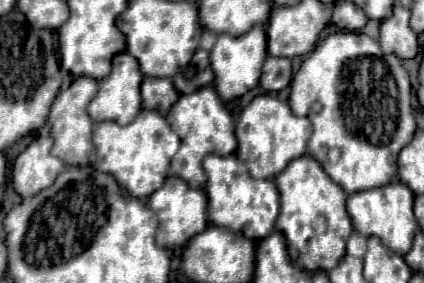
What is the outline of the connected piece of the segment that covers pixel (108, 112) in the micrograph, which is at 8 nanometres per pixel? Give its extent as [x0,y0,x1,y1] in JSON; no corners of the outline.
[87,53,143,125]

